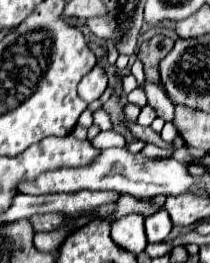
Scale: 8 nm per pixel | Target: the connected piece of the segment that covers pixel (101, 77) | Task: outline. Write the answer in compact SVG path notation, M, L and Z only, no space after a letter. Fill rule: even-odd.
M97 64L87 76L83 76L83 80L79 82L79 96L85 102L93 102L97 100L107 88L107 74L105 70Z

